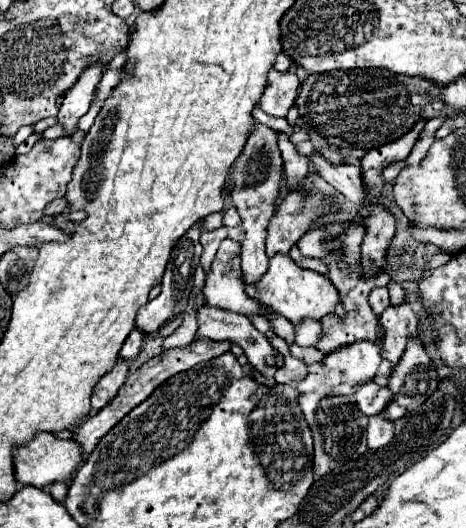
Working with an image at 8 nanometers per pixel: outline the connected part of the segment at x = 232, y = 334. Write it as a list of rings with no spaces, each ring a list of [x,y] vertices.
[[[203,306],[197,314],[197,318],[201,318],[199,322],[199,330],[197,330],[197,336],[201,338],[209,338],[209,340],[215,340],[215,342],[235,342],[243,348],[247,360],[255,366],[255,370],[265,376],[265,378],[271,378],[275,376],[277,372],[277,366],[273,366],[273,360],[277,358],[277,350],[271,346],[271,342],[267,340],[265,334],[261,334],[259,330],[255,330],[255,326],[251,324],[251,320],[247,316],[239,316],[239,314],[231,314],[231,312],[223,312],[221,308],[215,308],[215,306]]]

